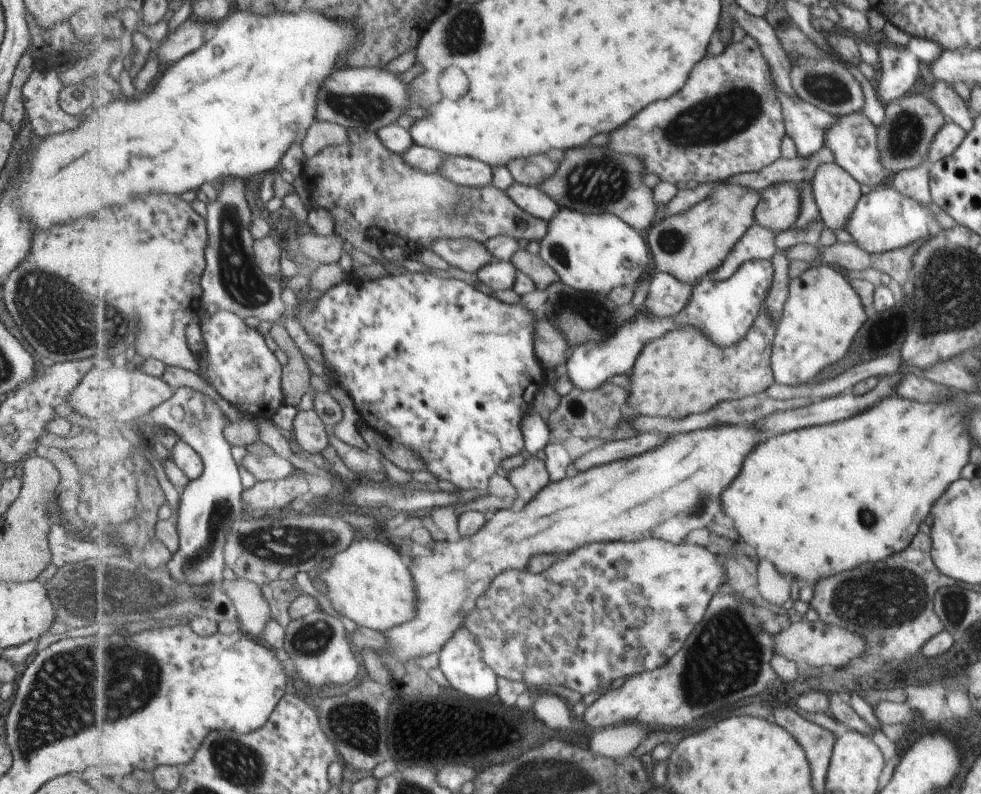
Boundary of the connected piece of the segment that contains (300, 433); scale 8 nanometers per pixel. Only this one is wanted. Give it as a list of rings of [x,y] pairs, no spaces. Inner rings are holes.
[[[315,408],[298,410],[293,419],[293,435],[301,447],[321,455],[329,446],[328,433],[329,428]]]

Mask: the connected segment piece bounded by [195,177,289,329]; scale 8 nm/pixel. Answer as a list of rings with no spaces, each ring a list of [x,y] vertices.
[[[227,177],[224,185],[216,191],[216,199],[208,200],[206,207],[206,271],[202,276],[201,305],[196,312],[198,328],[203,326],[203,316],[231,311],[245,318],[257,317],[265,322],[277,323],[277,319],[289,312],[281,302],[285,283],[280,278],[263,274],[254,256],[254,241],[250,226],[254,220],[251,207],[245,198],[245,183],[241,177]]]

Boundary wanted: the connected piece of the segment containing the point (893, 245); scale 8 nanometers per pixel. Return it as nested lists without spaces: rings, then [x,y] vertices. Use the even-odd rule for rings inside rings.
[[[890,186],[867,189],[852,206],[849,216],[844,220],[844,230],[851,236],[852,241],[868,253],[881,253],[895,250],[915,240],[925,240],[929,237],[927,216],[929,205],[918,203],[910,197],[904,197],[895,192]]]

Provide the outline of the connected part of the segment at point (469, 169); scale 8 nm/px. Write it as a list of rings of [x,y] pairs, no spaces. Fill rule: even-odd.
[[[447,156],[439,173],[468,187],[484,187],[493,182],[491,166],[478,158],[468,156]]]

